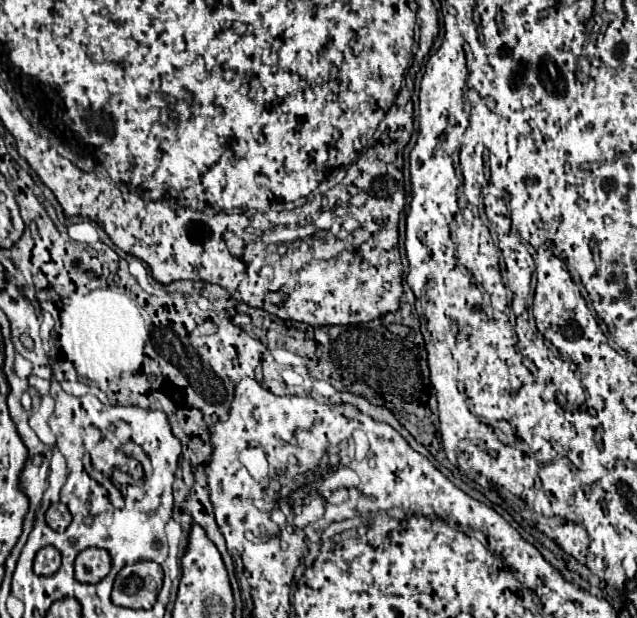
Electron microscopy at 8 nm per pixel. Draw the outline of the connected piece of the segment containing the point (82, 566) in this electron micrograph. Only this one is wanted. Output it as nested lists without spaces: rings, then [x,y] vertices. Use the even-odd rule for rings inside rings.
[[[84,549],[74,563],[76,579],[82,583],[98,583],[110,573],[110,555],[106,549]]]

